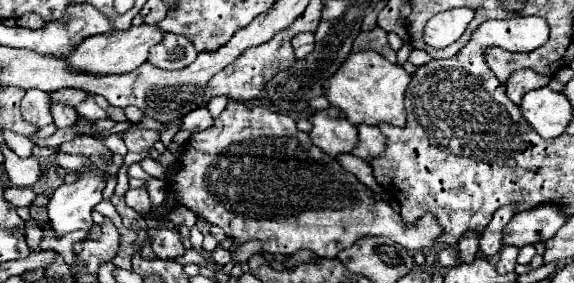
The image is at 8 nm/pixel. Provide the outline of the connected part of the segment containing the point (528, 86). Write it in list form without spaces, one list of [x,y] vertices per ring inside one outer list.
[[[520,69],[520,71],[516,71],[516,73],[510,75],[510,79],[506,83],[506,93],[508,93],[508,97],[516,105],[520,105],[524,93],[528,93],[532,89],[546,87],[548,83],[550,83],[550,79],[546,75],[540,75],[540,73],[532,71],[532,69]]]

